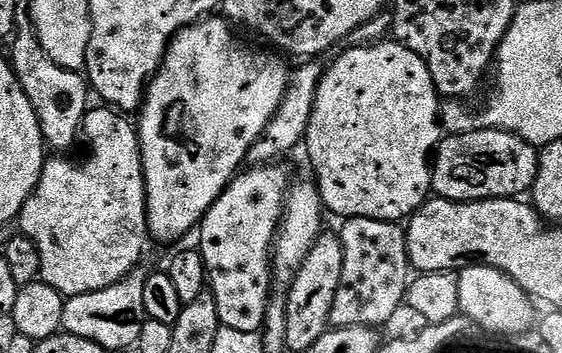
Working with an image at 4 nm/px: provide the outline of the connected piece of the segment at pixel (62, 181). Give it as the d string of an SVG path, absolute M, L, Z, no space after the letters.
M93 106L84 117L83 138L88 138L88 160L71 163L68 157L52 157L44 164L38 185L18 216L19 230L38 245L40 279L62 296L94 293L122 281L137 270L144 239L148 235L148 206L145 203L144 170L140 138L131 118L107 106Z

